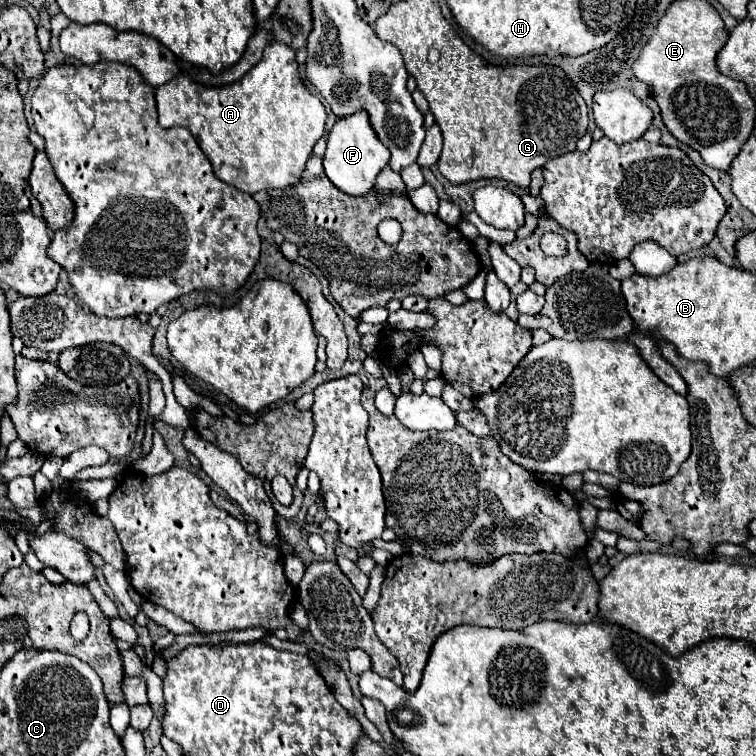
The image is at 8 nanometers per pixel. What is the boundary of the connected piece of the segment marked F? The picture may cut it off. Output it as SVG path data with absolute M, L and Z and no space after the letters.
M359 110L343 120L337 120L327 134L327 150L323 156L323 166L327 178L349 196L363 196L375 186L377 174L389 164L389 148L375 136L371 128L367 110Z

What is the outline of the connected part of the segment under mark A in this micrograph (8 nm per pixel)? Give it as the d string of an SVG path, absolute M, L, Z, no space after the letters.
M265 46L261 62L233 84L211 88L191 80L189 76L177 76L155 90L155 100L159 124L163 128L183 126L191 130L199 148L209 156L215 176L247 194L297 184L301 180L307 158L311 156L313 144L325 134L327 122L327 110L321 98L313 96L301 82L295 50L287 46Z

